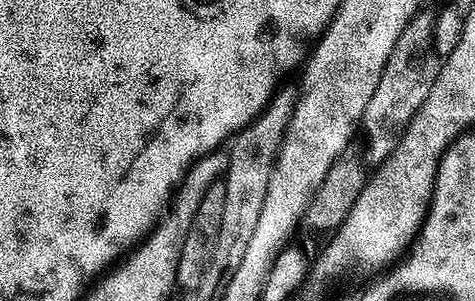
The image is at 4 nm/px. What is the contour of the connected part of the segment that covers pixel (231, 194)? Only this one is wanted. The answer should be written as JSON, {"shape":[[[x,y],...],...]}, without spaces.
{"shape":[[[284,86],[271,96],[267,108],[253,122],[244,127],[238,135],[230,140],[227,152],[227,173],[225,176],[225,209],[218,212],[221,217],[221,231],[235,237],[235,233],[247,229],[243,225],[245,219],[253,219],[251,228],[257,225],[257,213],[261,213],[261,205],[265,203],[267,182],[271,180],[271,171],[275,167],[275,157],[283,134],[287,131],[287,122],[291,119],[292,109],[297,98],[296,88]]]}

